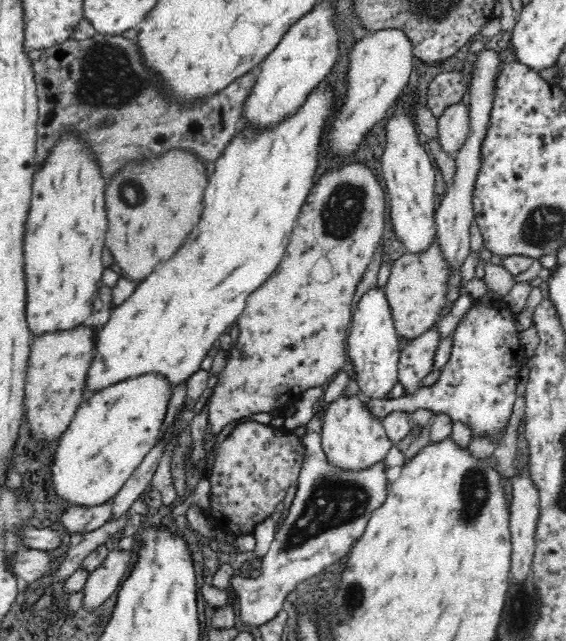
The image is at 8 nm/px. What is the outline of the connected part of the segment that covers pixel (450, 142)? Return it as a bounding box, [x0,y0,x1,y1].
[437,101,469,156]

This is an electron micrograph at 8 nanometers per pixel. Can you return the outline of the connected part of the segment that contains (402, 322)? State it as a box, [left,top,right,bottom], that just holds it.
[385,235,450,338]

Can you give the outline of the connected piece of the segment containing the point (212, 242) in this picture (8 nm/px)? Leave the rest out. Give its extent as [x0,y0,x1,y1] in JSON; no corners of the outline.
[84,86,336,394]

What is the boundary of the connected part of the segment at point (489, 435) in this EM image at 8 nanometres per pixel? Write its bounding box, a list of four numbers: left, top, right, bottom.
[366,302,524,443]

